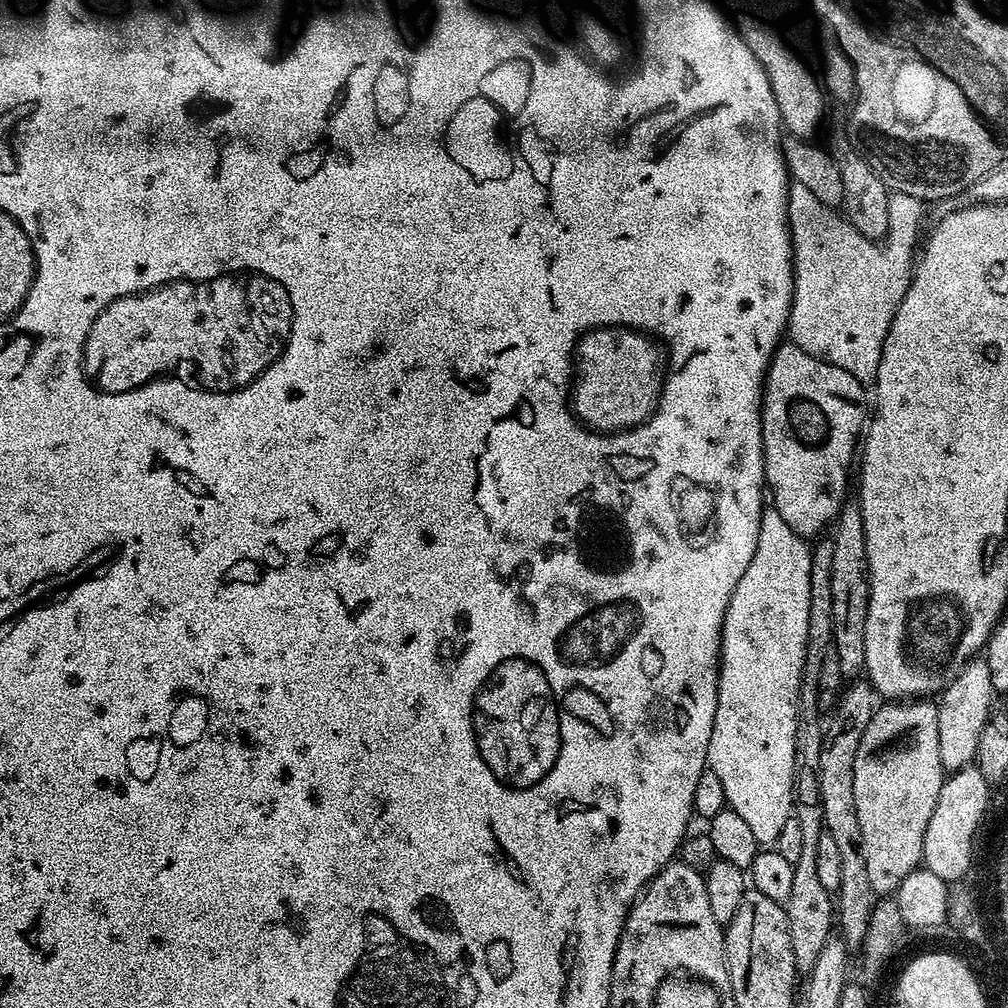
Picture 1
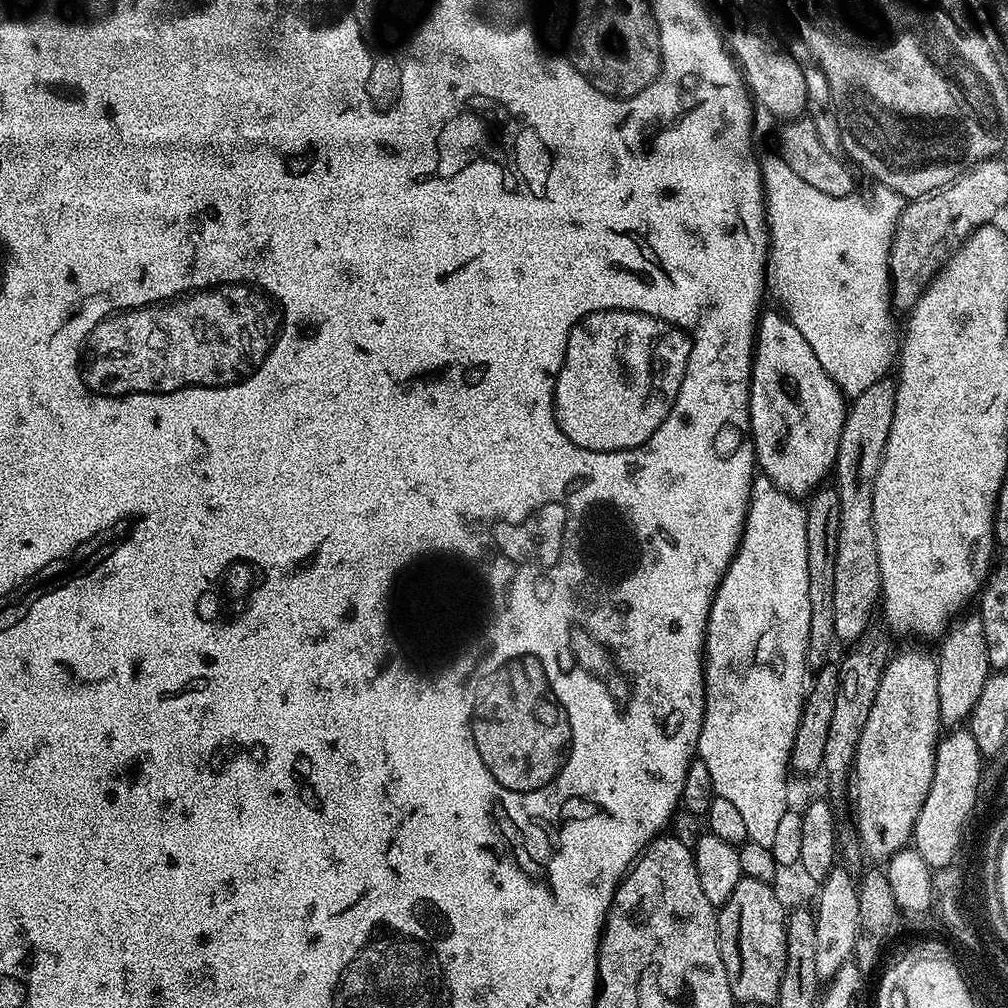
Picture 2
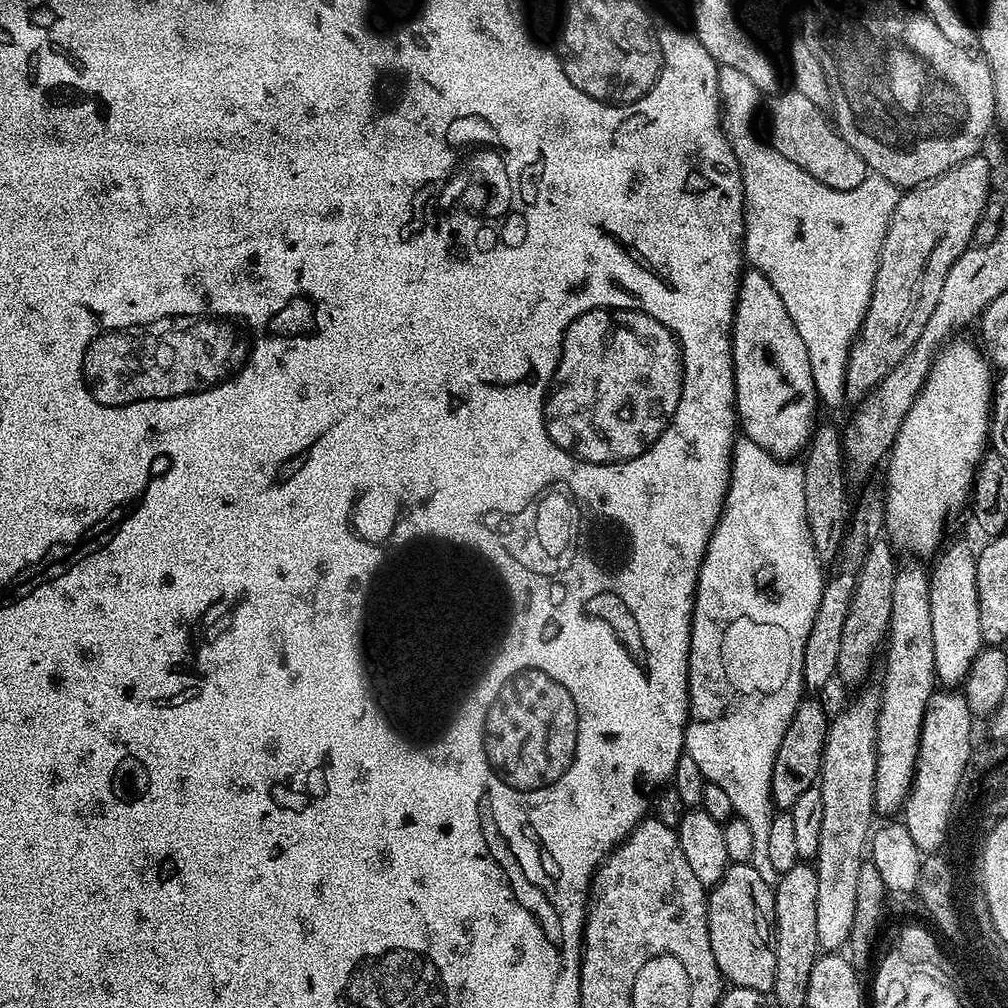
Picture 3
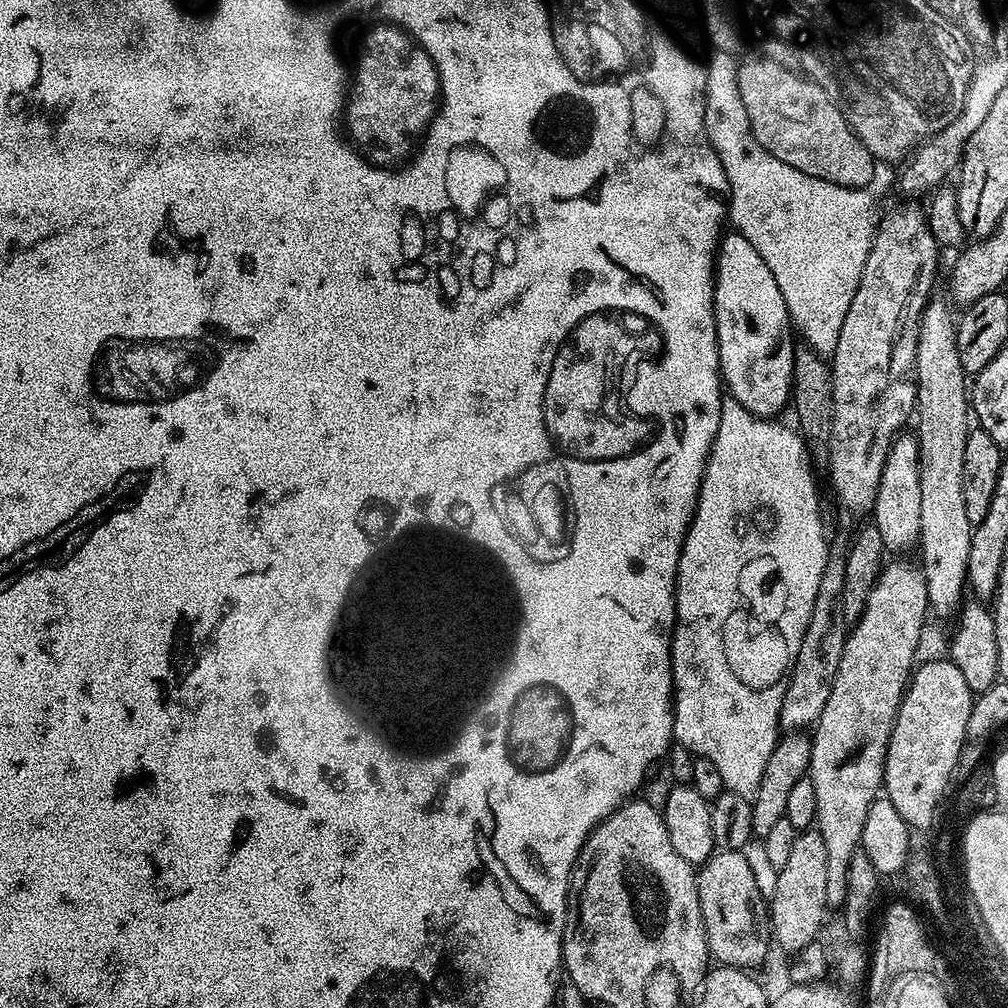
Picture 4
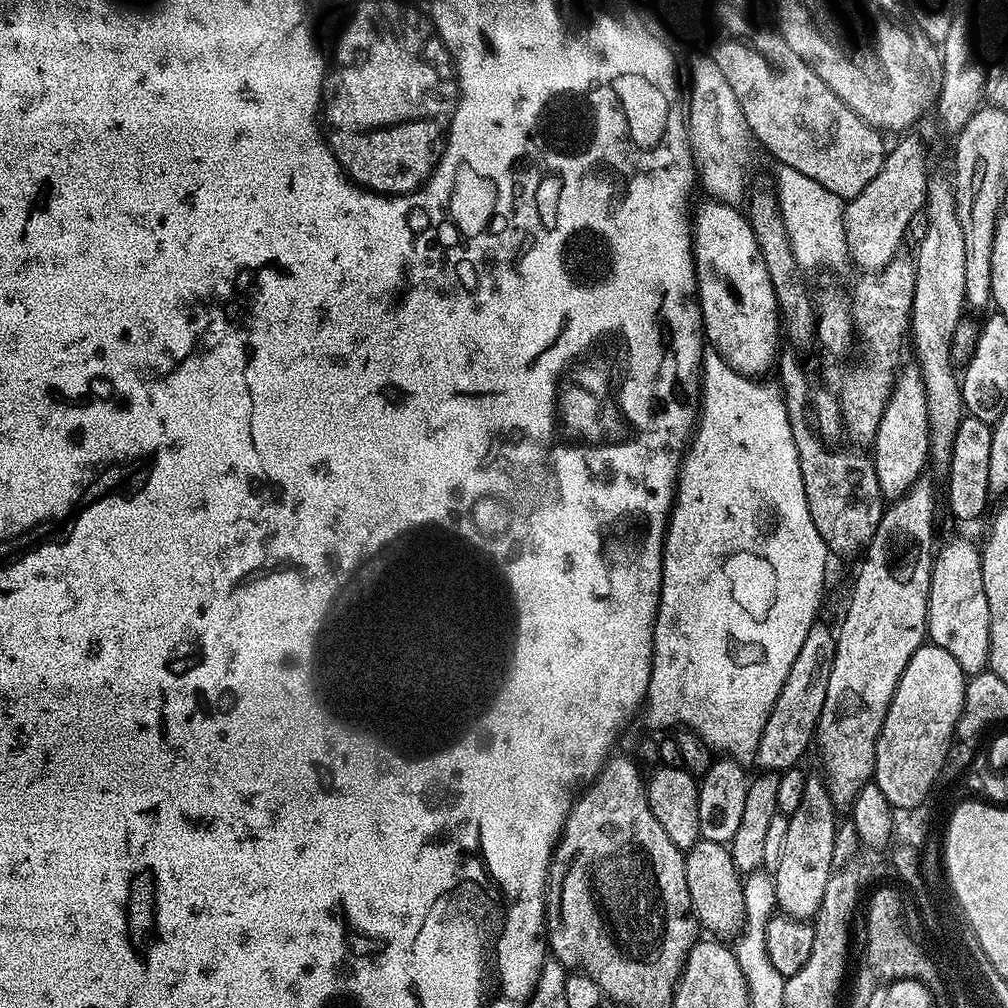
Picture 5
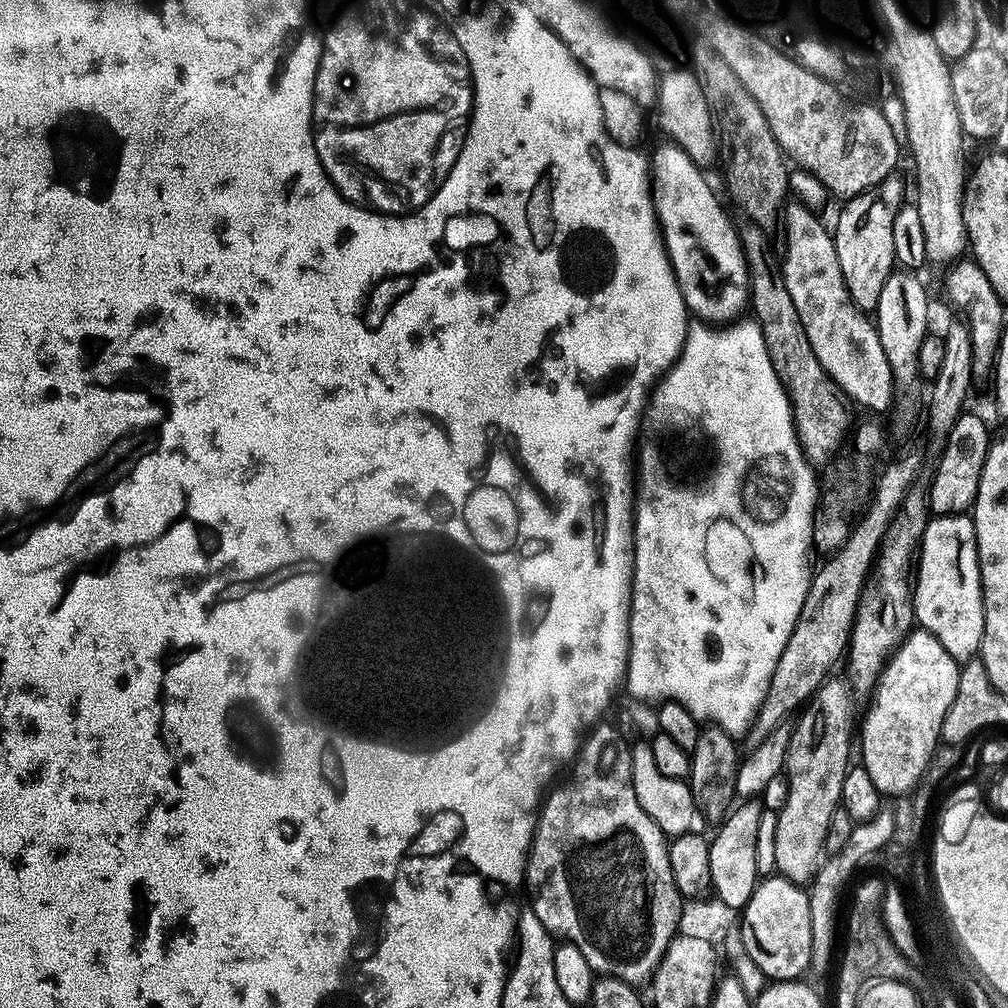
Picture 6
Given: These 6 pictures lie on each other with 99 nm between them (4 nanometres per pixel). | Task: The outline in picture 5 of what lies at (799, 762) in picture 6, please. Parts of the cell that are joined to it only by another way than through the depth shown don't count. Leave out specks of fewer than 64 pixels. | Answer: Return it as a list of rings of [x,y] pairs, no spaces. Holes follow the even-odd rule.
[[[817,776],[807,777],[802,802],[798,810],[794,810],[794,814],[788,817],[786,838],[782,842],[782,858],[778,858],[778,866],[772,874],[776,905],[783,915],[791,919],[810,920],[815,917],[834,871],[832,859],[838,808],[830,798],[827,783]]]

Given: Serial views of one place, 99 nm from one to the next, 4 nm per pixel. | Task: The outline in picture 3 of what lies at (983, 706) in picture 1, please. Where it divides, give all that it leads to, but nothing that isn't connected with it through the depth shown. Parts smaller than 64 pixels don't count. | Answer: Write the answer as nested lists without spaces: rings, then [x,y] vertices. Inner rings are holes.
[[[956,540],[946,548],[944,556],[935,557],[936,565],[930,568],[928,577],[930,622],[934,626],[934,666],[941,685],[960,686],[984,644],[982,626],[978,626],[976,552],[964,540]]]

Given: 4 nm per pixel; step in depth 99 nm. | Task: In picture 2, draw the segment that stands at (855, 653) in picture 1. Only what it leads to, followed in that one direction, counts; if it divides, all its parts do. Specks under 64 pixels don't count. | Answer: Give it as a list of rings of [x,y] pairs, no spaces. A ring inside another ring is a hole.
[[[885,378],[874,382],[874,386],[862,390],[847,405],[844,414],[842,438],[838,438],[838,454],[834,469],[834,489],[838,496],[839,525],[838,550],[834,571],[834,630],[836,639],[844,646],[851,646],[864,637],[865,632],[873,627],[872,615],[877,615],[878,605],[882,600],[880,591],[880,567],[878,566],[878,538],[874,538],[874,482],[878,482],[878,470],[882,466],[882,458],[886,450],[886,442],[890,434],[890,422],[894,422],[894,406],[896,405],[895,379]]]

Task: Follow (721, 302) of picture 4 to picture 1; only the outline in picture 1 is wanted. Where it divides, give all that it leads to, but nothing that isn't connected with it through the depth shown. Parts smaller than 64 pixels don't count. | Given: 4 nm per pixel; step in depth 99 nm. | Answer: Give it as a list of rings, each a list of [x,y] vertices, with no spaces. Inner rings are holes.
[[[781,343],[772,356],[768,374],[764,378],[764,395],[760,406],[764,479],[770,493],[771,507],[782,514],[782,522],[786,522],[786,526],[800,536],[819,537],[819,532],[835,521],[840,515],[840,508],[846,503],[847,496],[844,495],[848,492],[848,467],[852,464],[852,455],[855,452],[857,455],[858,437],[866,424],[864,408],[860,405],[864,392],[865,385],[854,378],[854,374],[846,374],[846,370],[806,354],[806,350],[794,343]]]

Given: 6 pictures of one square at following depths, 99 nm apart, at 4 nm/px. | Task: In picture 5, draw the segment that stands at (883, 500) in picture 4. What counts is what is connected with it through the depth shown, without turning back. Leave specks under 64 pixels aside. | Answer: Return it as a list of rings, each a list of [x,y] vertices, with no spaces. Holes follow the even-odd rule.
[[[905,363],[899,369],[896,382],[892,386],[892,393],[886,402],[886,410],[882,410],[882,422],[878,422],[876,436],[870,445],[872,465],[878,474],[878,486],[882,486],[884,499],[888,502],[897,500],[898,497],[910,490],[914,482],[921,479],[924,467],[930,464],[930,424],[928,422],[928,403],[926,402],[926,390],[920,377],[920,369],[915,363]]]

